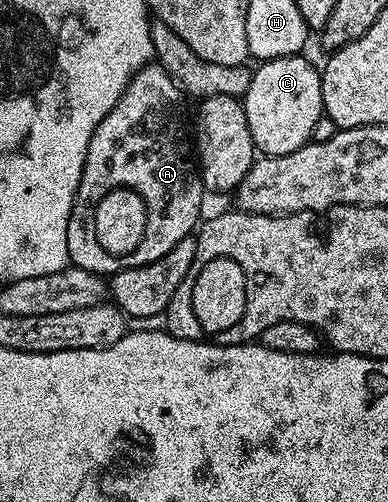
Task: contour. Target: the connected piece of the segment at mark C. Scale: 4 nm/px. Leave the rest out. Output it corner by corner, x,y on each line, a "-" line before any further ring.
304,54
266,59
256,68
251,85
243,97
247,129
251,129
254,148
262,156
286,155
305,146
313,138
315,121
323,113
321,72
305,60

